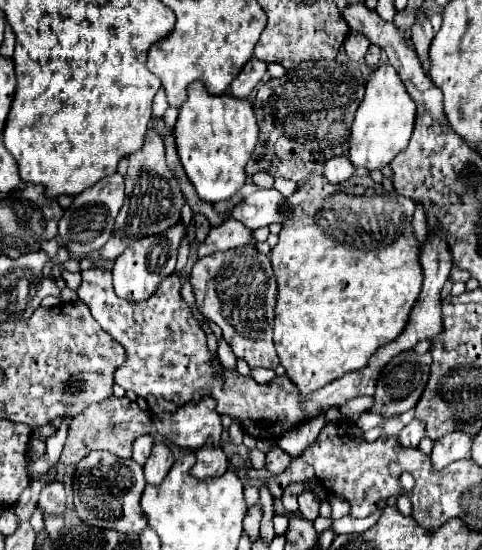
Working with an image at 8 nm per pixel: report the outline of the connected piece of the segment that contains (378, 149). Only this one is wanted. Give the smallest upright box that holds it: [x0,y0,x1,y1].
[348,64,416,172]

